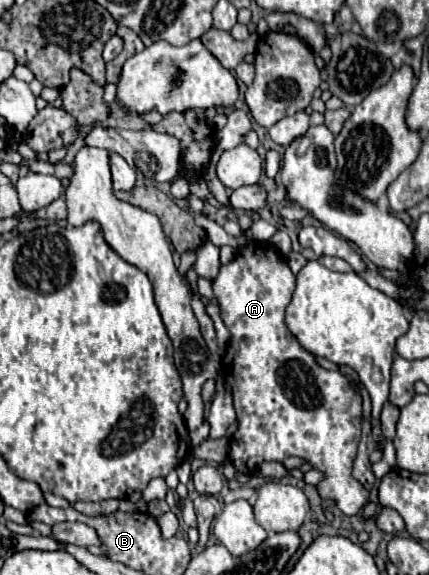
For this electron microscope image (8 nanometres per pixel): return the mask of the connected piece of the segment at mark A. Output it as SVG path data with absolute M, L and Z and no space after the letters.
M255 240L251 244L247 244L241 252L237 252L235 260L221 266L217 278L213 280L213 294L215 298L219 300L219 306L221 306L221 318L227 326L227 330L231 332L231 342L229 342L229 348L225 352L225 358L223 358L223 372L227 372L227 382L233 390L233 400L235 400L235 412L237 412L237 420L239 420L239 430L235 432L233 440L231 440L231 462L235 466L237 472L253 472L259 464L263 462L281 462L283 458L287 456L299 456L303 460L307 460L315 470L323 472L323 480L317 484L317 492L323 500L333 500L335 506L345 514L345 516L357 516L363 506L369 502L369 492L363 488L361 482L357 482L351 474L351 468L353 468L353 460L355 460L355 454L357 454L357 446L359 446L359 440L361 440L361 396L353 390L351 382L339 372L339 370L325 370L321 368L317 362L315 362L315 356L311 352L307 352L299 342L297 338L289 332L289 328L285 326L285 308L289 306L289 300L293 296L293 290L295 290L295 276L293 272L289 270L287 262L283 260L283 256L271 246L271 244L255 244Z

